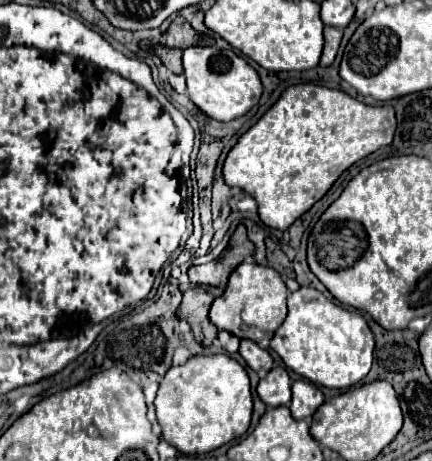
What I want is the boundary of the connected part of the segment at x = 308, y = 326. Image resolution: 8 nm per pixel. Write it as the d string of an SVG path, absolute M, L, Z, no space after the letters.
M300 287L288 295L288 317L274 333L270 347L282 357L288 369L304 379L330 389L348 389L370 371L374 335L362 315L338 307L312 287Z

